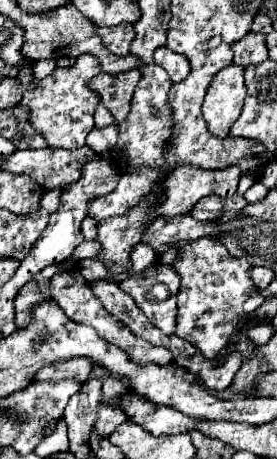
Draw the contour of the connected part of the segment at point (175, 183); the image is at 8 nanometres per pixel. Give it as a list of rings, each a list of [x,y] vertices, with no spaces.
[[[179,164],[171,174],[169,178],[165,180],[165,190],[167,190],[167,198],[155,206],[155,212],[159,216],[177,216],[177,214],[189,214],[195,204],[205,198],[205,196],[211,196],[211,194],[217,194],[221,198],[229,198],[237,192],[237,184],[239,184],[239,178],[241,178],[241,170],[237,166],[231,166],[231,168],[223,168],[223,170],[203,170],[203,168],[195,168],[195,166],[189,166],[189,164]]]

